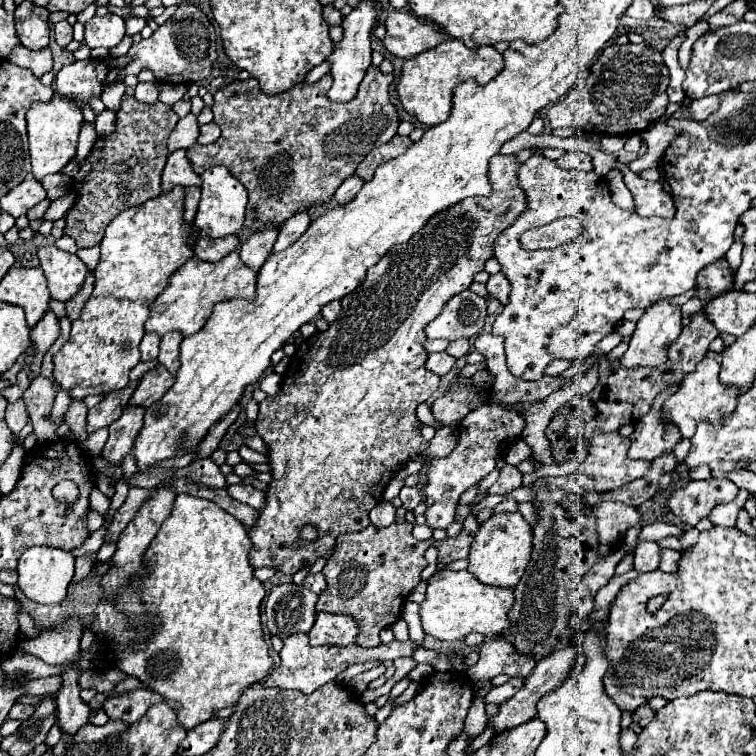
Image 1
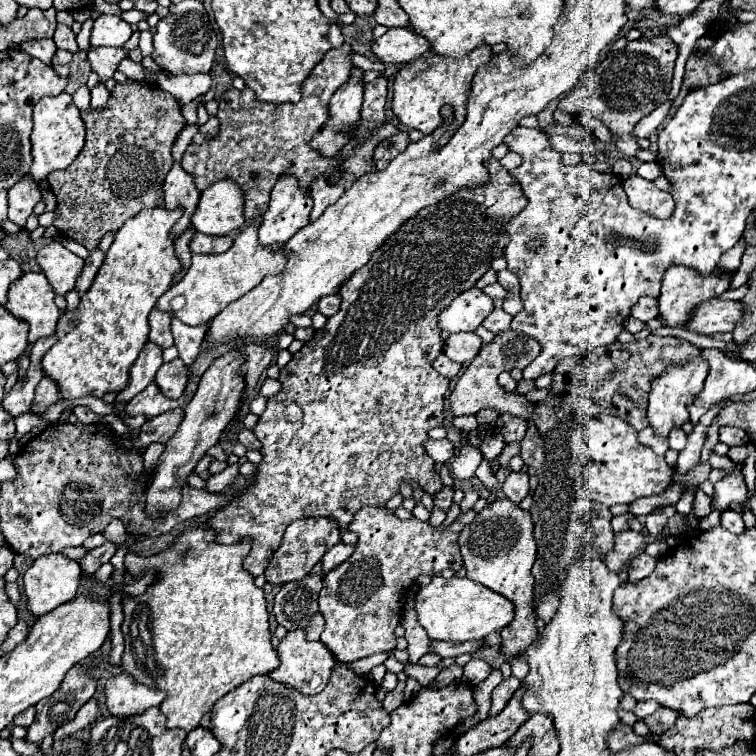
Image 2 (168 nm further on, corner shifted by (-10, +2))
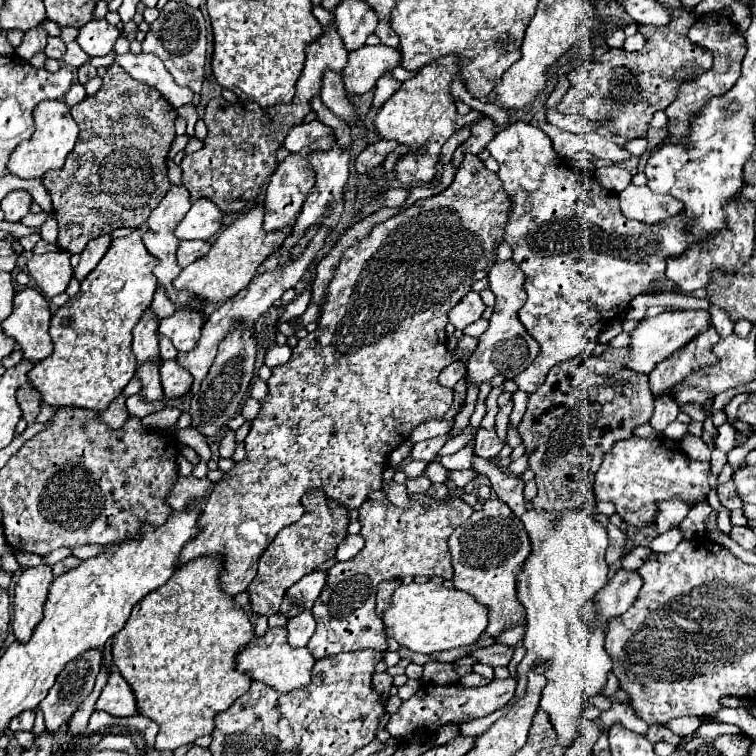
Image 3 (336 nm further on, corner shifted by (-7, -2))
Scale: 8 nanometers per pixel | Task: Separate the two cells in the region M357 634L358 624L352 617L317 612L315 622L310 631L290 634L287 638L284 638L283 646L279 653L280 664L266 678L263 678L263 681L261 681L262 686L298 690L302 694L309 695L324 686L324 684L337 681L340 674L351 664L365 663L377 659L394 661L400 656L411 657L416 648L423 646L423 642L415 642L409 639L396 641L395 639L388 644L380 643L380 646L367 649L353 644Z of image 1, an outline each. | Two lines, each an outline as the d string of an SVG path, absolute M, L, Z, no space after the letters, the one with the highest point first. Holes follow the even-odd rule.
M317 612L315 622L307 632L311 646L348 646L354 643L358 624L350 616Z
M307 633L290 634L287 638L284 638L283 646L279 653L279 666L274 668L266 678L263 678L261 684L265 687L298 690L302 694L309 695L318 690L318 688L321 688L321 686L324 686L324 684L337 681L340 674L351 666L351 664L365 663L377 659L381 661L394 661L400 658L400 656L411 657L414 650L422 647L422 644L423 642L415 642L409 639L405 641L396 641L395 639L388 644L380 643L380 646L369 649L355 646L353 643L348 646L311 646Z

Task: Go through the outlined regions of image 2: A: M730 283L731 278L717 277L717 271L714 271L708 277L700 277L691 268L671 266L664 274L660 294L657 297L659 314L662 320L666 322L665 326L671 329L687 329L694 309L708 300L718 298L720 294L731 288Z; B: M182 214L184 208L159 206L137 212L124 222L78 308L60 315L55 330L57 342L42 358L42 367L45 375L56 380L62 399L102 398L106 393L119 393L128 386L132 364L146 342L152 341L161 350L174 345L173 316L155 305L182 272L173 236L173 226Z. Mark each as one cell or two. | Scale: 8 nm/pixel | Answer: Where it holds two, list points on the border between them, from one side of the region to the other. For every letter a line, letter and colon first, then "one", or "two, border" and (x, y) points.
A: one
B: two, border (154, 306), (149, 312), (148, 317), (149, 340)

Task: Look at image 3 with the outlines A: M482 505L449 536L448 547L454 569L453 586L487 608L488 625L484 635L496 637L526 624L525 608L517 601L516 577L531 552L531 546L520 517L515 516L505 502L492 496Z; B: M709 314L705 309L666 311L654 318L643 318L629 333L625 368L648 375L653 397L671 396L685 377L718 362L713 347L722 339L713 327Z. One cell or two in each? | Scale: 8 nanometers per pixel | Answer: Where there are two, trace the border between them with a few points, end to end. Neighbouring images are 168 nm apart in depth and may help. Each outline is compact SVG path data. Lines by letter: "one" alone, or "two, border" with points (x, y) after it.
A: one
B: two, border (710, 322), (705, 331), (695, 335), (683, 347), (678, 347), (648, 375)

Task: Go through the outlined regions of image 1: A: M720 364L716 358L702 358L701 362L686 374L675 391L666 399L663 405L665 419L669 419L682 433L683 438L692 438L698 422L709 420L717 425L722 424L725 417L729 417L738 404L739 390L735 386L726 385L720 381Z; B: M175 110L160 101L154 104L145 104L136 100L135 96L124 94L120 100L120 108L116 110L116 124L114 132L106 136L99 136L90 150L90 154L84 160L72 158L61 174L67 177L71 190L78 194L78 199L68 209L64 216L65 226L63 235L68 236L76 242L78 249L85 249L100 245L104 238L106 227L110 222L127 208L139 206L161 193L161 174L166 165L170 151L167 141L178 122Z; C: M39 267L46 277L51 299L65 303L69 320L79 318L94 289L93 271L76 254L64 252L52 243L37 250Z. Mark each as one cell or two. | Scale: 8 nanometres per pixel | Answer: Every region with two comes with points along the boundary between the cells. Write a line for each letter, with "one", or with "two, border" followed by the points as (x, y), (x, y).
A: one
B: one
C: two, border (88, 271), (77, 291), (64, 302)

